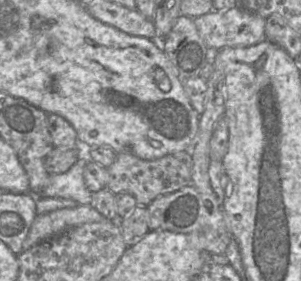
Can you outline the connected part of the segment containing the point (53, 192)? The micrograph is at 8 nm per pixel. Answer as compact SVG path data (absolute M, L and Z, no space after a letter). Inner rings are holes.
M81 154L67 172L50 175L47 186L36 196L73 200L79 205L91 204L92 193L87 189L83 178L83 171L88 161L87 155Z

